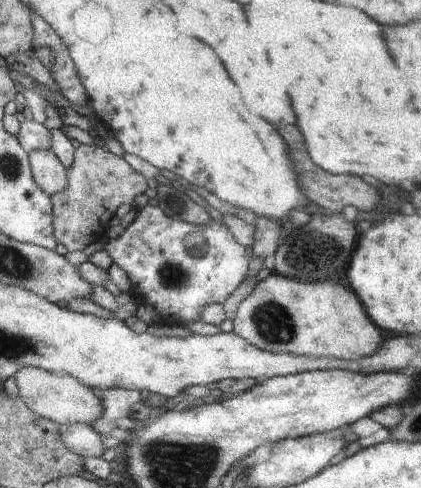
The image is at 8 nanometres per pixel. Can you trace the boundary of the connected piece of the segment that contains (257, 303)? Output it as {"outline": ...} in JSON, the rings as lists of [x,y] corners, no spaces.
{"outline":[[[274,271],[239,304],[233,324],[233,332],[249,344],[264,351],[295,356],[357,361],[375,355],[383,342],[382,330],[367,318],[361,302],[349,288],[283,278]]]}

